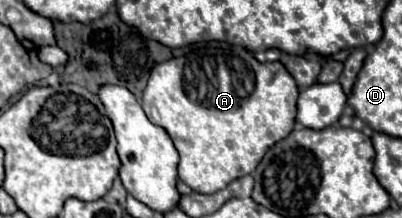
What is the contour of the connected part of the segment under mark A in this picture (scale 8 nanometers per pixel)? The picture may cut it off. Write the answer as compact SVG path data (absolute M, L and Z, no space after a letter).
M229 43L209 45L201 55L201 65L189 63L187 57L169 59L153 67L149 83L143 91L143 111L151 123L161 125L175 149L179 151L179 179L197 193L215 193L233 179L255 171L263 155L293 131L297 115L299 87L283 63L261 65L251 51Z

